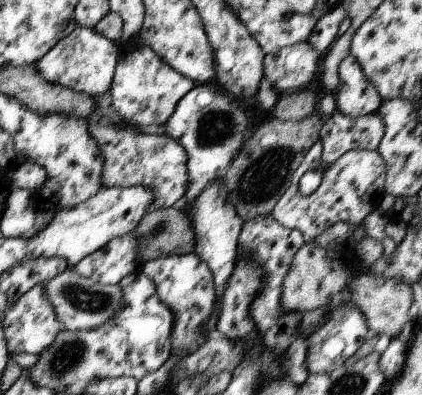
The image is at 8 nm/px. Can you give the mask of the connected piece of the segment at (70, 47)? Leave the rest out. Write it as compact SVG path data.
M77 26L59 40L34 66L44 80L78 92L98 96L109 91L117 65L119 49L114 42L95 28Z

